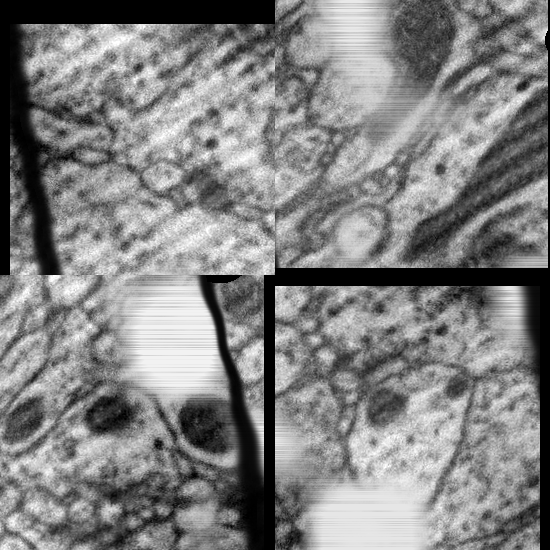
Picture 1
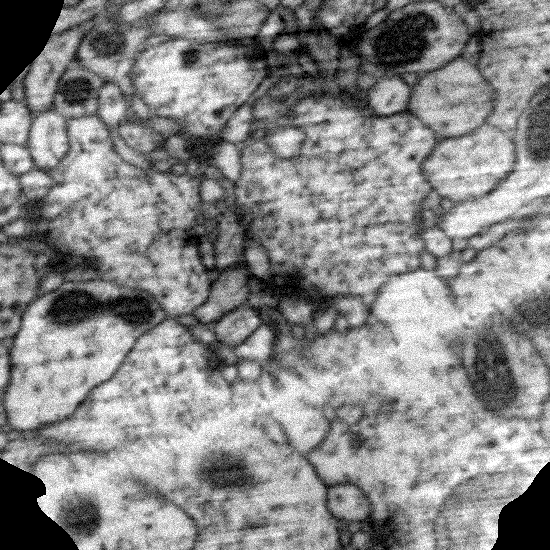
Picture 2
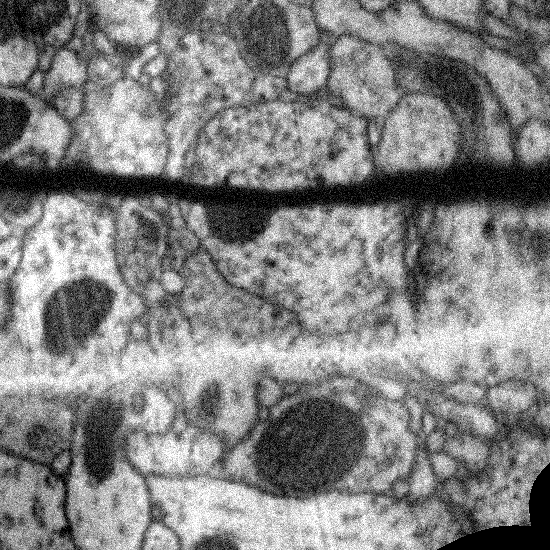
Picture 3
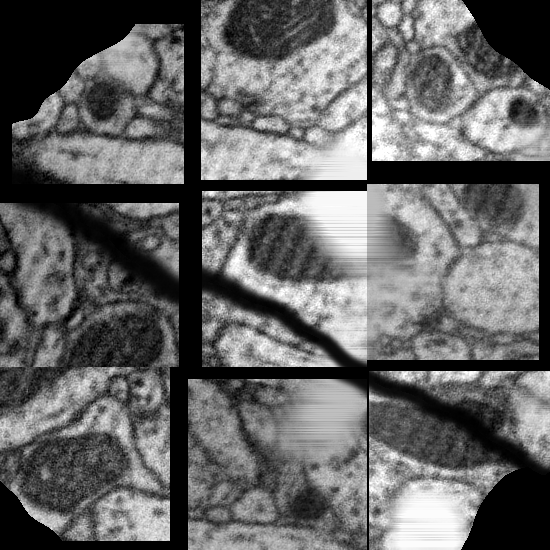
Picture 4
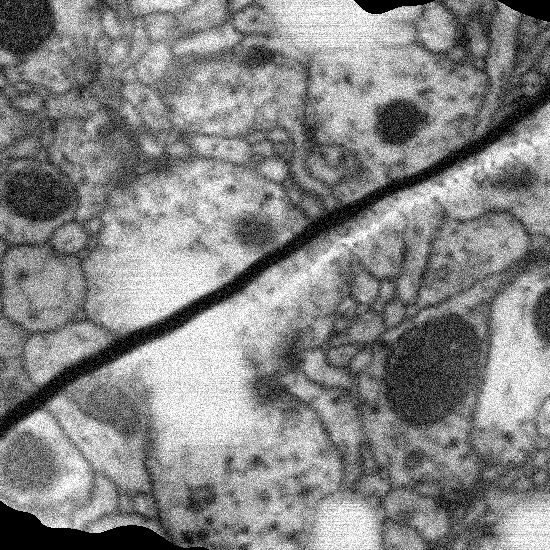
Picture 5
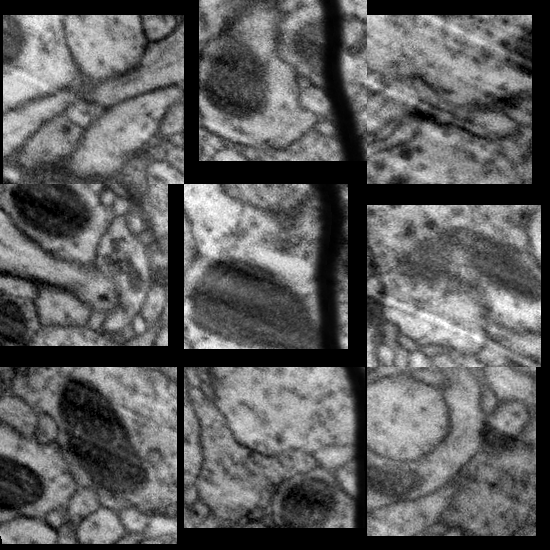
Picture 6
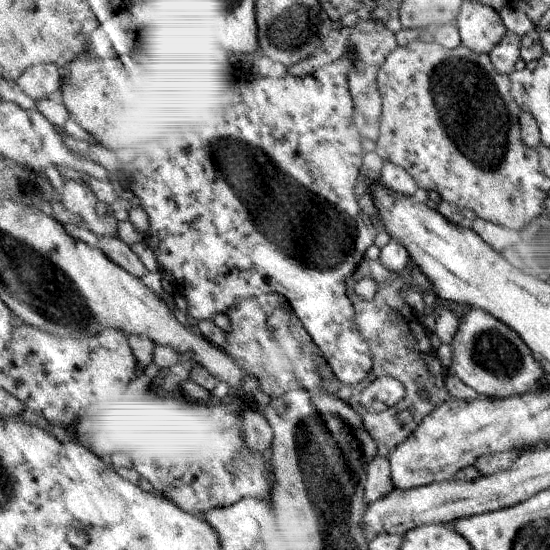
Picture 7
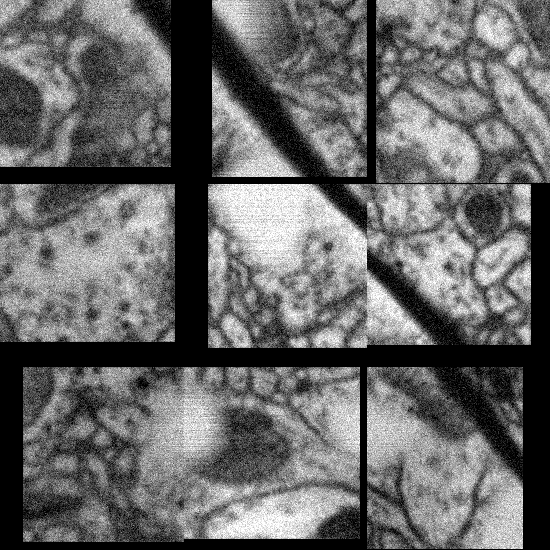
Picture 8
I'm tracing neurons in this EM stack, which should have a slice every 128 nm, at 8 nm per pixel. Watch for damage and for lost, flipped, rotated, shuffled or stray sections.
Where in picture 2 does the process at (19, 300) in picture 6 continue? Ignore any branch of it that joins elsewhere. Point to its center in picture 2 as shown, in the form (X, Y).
(76, 92)

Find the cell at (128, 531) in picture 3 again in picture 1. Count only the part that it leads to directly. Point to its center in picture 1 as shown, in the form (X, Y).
(407, 430)

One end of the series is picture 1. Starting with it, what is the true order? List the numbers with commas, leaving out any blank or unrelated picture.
1, 2, 8, 5, 3, 6, 7, 4

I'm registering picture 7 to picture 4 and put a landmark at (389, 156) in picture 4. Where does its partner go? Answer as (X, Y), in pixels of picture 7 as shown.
(277, 111)

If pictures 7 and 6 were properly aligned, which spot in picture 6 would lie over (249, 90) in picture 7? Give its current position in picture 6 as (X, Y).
(347, 429)

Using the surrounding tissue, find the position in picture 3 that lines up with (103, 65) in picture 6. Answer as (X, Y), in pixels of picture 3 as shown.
(100, 502)

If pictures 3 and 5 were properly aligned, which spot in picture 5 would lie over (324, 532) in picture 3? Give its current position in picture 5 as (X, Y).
(510, 412)

